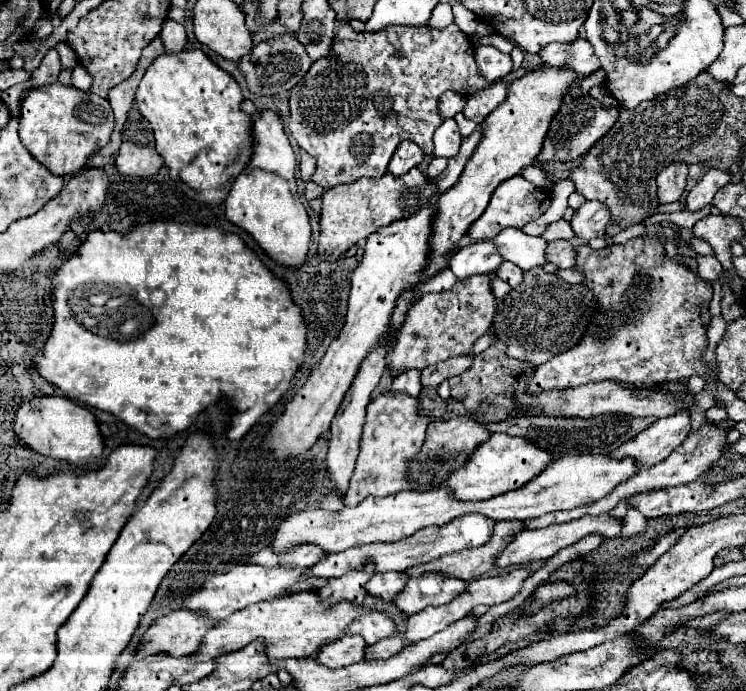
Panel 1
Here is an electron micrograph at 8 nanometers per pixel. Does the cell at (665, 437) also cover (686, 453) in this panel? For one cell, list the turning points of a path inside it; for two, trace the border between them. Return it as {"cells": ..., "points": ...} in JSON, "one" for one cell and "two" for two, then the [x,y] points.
{"cells":"two","points":[[637,470],[652,467],[652,465],[657,465],[664,461],[664,459],[667,459],[670,453],[675,451],[688,438],[689,434]]}

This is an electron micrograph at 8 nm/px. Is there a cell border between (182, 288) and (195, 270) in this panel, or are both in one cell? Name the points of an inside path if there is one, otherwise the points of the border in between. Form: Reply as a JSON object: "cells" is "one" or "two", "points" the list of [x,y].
{"cells":"one","points":[[184,276]]}

